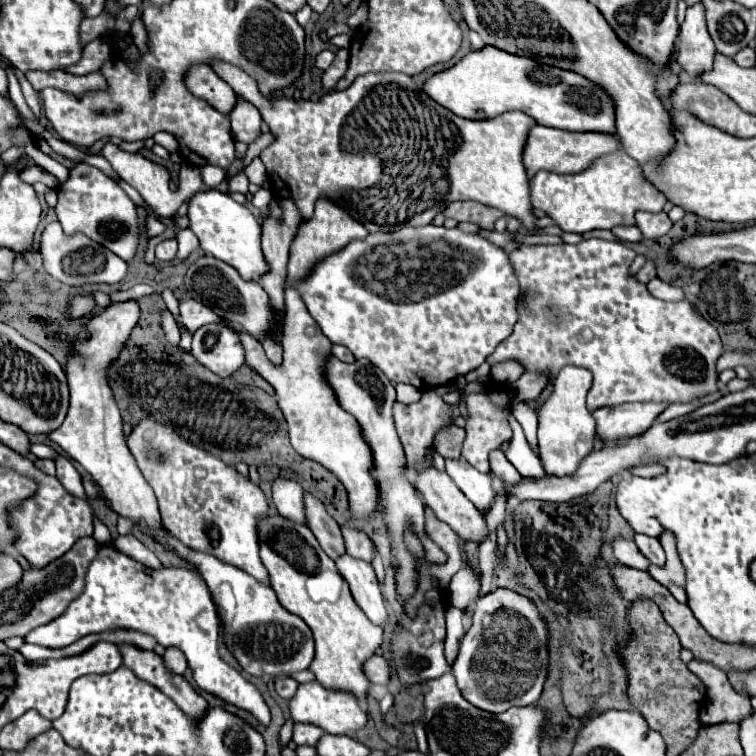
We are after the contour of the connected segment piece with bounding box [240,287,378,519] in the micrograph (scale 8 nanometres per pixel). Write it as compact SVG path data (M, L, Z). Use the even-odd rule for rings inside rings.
M294 287L286 289L286 331L282 337L284 347L284 363L276 367L268 363L268 357L262 349L262 343L248 333L240 335L240 341L246 351L246 365L256 371L262 379L266 379L274 391L280 411L288 421L290 429L290 443L292 447L306 459L312 459L324 467L328 467L346 487L350 497L350 511L352 517L370 517L376 515L376 497L378 487L370 475L372 451L364 437L360 437L360 429L352 415L344 413L332 395L332 389L324 383L322 369L330 357L332 343L324 339L316 321L308 315L300 295Z

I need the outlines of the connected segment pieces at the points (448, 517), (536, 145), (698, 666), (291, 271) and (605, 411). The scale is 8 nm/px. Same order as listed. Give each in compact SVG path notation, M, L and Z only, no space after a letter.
M426 465L424 469L416 471L416 489L422 493L424 503L434 511L434 515L440 521L448 523L462 539L472 539L478 543L484 539L484 535L486 535L484 515L480 515L480 511L476 507L472 507L472 503L468 503L468 499L464 499L464 493L460 493L460 489L448 477L446 471L438 471L434 465Z
M532 127L528 131L528 139L524 145L524 167L528 173L528 179L536 175L536 171L546 169L552 173L576 173L588 167L592 159L608 153L608 151L618 151L620 143L614 135L600 135L600 133L566 133L566 131L556 131L552 127Z
M692 659L688 663L688 669L706 687L706 703L700 709L700 723L704 725L714 725L714 723L724 723L724 721L740 723L740 719L752 713L750 699L732 689L726 673L720 667L708 661Z
M320 197L316 201L314 207L314 215L310 219L304 219L292 239L290 245L290 259L288 259L288 285L292 285L294 281L300 281L308 275L308 271L312 269L312 265L320 259L326 257L328 253L336 253L340 249L344 249L344 245L348 245L348 241L352 239L364 239L368 235L366 227L356 221L346 209L336 207L336 203L328 197Z
M624 403L616 407L600 407L594 411L596 433L604 443L640 435L652 427L666 407L668 403Z

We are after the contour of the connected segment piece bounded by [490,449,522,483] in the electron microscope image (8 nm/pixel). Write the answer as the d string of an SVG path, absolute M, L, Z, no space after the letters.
M500 449L492 451L490 455L490 467L496 475L500 475L502 479L506 479L506 483L518 483L522 479L522 475L514 469L514 465L510 461L506 461L504 453Z

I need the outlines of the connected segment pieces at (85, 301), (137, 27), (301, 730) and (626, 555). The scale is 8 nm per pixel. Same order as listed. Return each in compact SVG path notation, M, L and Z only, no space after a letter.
M74 297L72 301L68 301L68 315L72 319L80 319L80 317L92 313L94 309L98 309L98 305L90 297Z
M137 15L137 17L131 25L130 35L136 46L141 51L144 51L144 49L146 49L146 43L148 42L148 36L139 15Z
M294 723L294 729L292 729L292 741L296 745L316 745L322 735L324 735L324 731L320 731L320 727L316 727L316 725Z
M614 537L612 539L612 551L614 557L628 567L636 567L636 569L648 569L648 559L638 551L636 543L630 537Z

